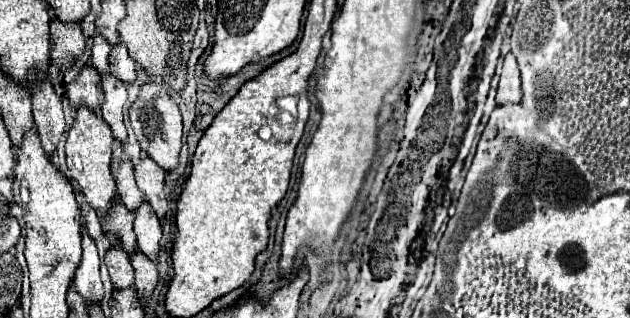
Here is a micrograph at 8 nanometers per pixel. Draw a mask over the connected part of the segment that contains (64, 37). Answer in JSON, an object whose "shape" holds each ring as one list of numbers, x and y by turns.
{"shape":[[58,19,50,23,50,39,52,39,52,61,60,63,60,71,72,67,72,63,84,53,84,35,80,25,64,25]]}

